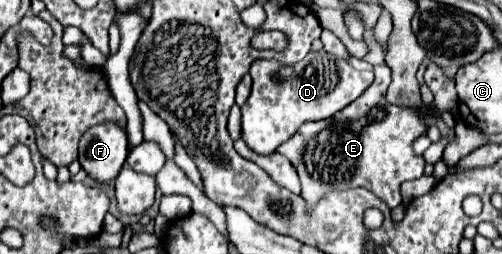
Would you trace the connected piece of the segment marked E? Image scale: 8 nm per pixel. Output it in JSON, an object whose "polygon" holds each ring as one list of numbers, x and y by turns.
{"polygon":[[376,65,374,75,374,83,364,95,352,101,352,105,346,105,346,109,340,109,334,117,300,125,300,129,276,149,296,167,302,195,308,205,316,205,316,201,328,191,364,187,394,209,402,201,400,185,424,175,426,161,422,155,412,151,412,143,428,131,432,123,430,111,426,107,416,109,390,105,386,101,390,67]]}

